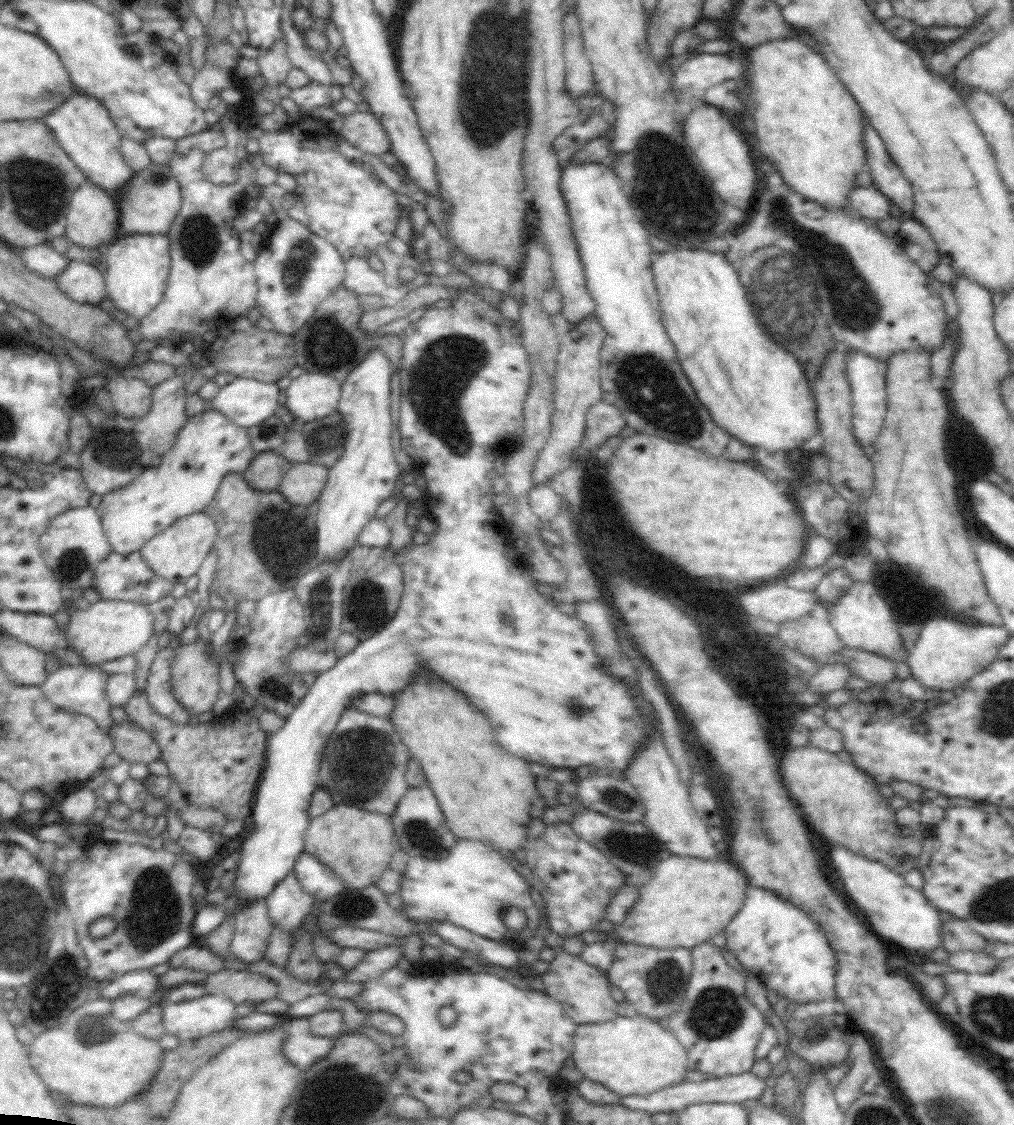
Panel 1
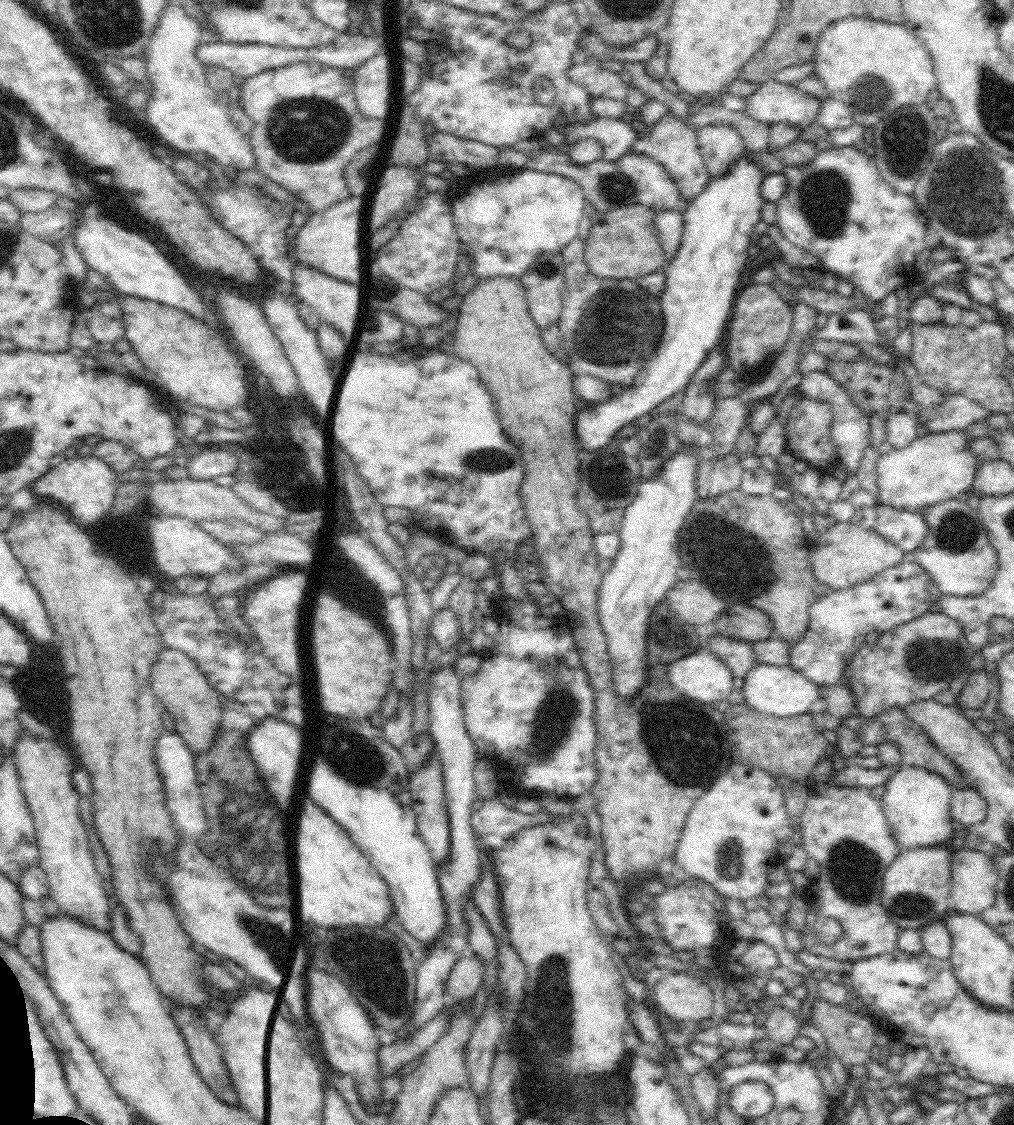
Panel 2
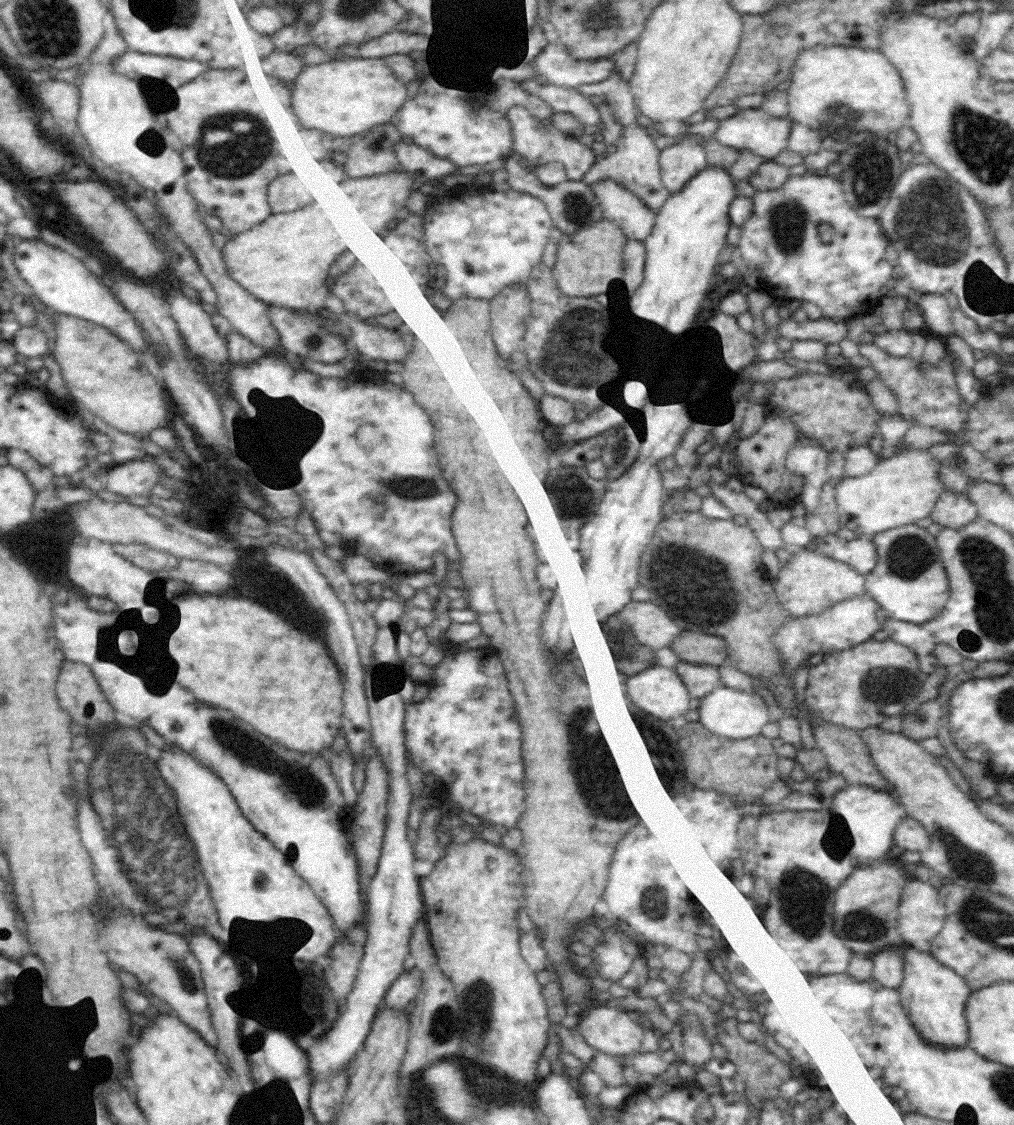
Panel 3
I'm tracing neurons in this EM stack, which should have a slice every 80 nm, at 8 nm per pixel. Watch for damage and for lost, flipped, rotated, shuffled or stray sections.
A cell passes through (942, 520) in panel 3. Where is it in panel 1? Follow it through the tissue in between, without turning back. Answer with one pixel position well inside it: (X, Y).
(37, 631)

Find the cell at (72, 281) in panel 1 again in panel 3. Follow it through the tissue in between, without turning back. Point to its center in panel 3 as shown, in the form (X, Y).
(911, 836)

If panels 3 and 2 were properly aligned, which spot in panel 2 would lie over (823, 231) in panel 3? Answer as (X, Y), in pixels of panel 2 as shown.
(860, 208)

